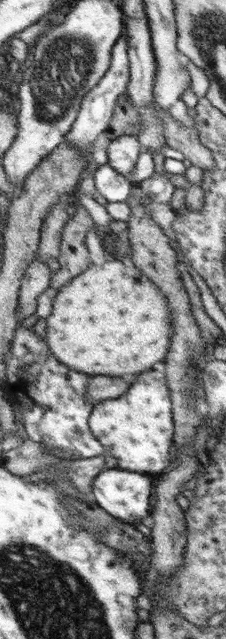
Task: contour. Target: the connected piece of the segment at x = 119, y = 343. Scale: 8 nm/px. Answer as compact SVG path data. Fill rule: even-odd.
M110 259L103 265L95 265L87 269L74 283L66 285L56 299L56 309L50 323L48 341L60 361L66 361L72 369L90 375L112 375L126 377L152 371L158 363L166 363L173 347L175 315L171 301L163 289L138 266L130 267L121 260Z

